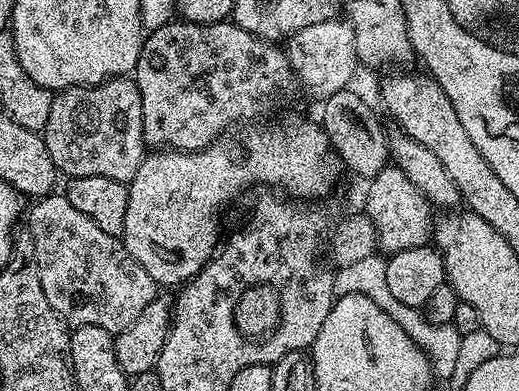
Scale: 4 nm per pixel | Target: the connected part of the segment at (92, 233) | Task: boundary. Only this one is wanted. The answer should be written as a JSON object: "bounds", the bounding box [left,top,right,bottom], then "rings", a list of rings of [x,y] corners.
{"bounds":[27,195,158,335],"rings":[[[49,195],[41,197],[27,214],[27,232],[34,239],[34,251],[38,255],[38,271],[42,279],[42,291],[46,291],[46,299],[50,299],[50,307],[59,317],[63,317],[69,326],[93,325],[110,331],[113,335],[121,333],[150,302],[158,296],[156,282],[146,275],[146,271],[126,251],[123,240],[114,235],[106,235],[94,219],[82,215],[70,203],[70,199],[63,195]]]}

